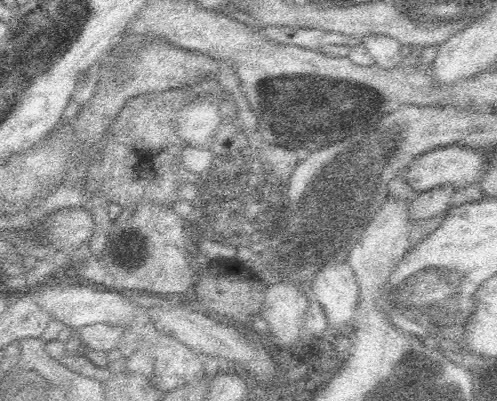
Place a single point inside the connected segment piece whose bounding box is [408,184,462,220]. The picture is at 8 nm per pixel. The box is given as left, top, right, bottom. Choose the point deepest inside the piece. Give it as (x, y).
(422, 205)

